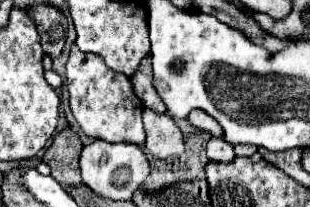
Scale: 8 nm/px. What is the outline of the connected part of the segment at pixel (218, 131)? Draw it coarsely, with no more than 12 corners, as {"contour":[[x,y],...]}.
{"contour":[[193,109],[187,119],[195,127],[209,131],[213,137],[223,137],[211,115]]}

